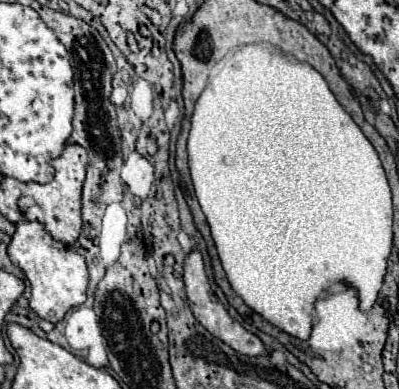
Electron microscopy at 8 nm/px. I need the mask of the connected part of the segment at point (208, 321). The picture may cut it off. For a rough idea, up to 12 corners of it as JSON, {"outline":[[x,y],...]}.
{"outline":[[199,250],[185,260],[185,288],[195,318],[245,356],[267,346],[213,294]]}

